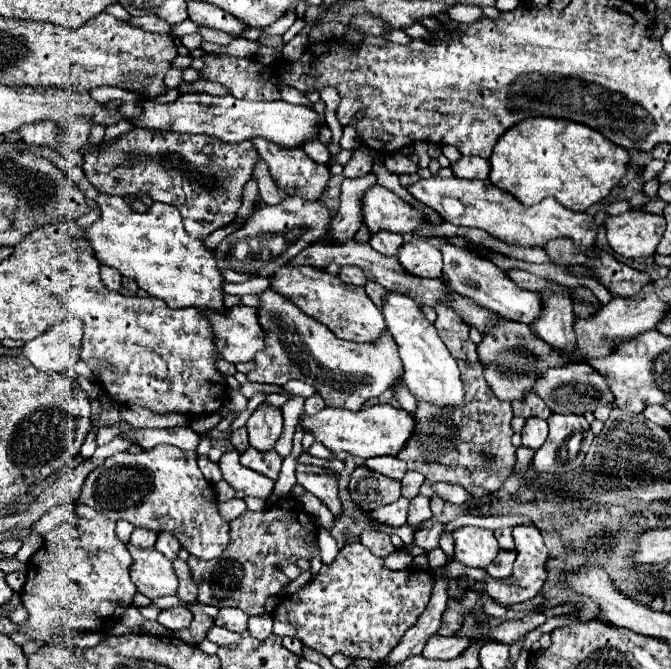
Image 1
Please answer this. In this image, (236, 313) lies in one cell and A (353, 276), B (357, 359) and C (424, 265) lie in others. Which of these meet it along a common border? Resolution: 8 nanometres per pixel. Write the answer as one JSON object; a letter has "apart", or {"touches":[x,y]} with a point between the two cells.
{"A":"apart","B":{"touches":[263,332]},"C":"apart"}

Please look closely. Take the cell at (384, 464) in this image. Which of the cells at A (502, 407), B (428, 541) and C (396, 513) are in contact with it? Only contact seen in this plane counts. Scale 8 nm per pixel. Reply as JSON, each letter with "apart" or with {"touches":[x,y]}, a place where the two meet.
{"A":{"touches":[403,462]},"B":"apart","C":"apart"}

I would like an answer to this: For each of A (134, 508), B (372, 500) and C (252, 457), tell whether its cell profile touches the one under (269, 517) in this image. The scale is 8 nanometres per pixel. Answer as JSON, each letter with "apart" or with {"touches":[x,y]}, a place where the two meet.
{"A":{"touches":[221,553]},"B":"apart","C":"apart"}

